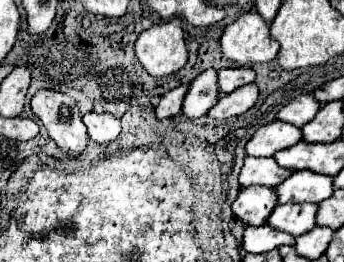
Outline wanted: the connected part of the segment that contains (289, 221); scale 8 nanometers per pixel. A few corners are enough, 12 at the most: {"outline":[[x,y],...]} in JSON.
{"outline":[[278,204],[266,224],[294,238],[314,228],[316,204]]}

